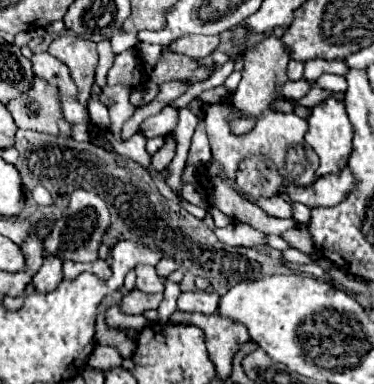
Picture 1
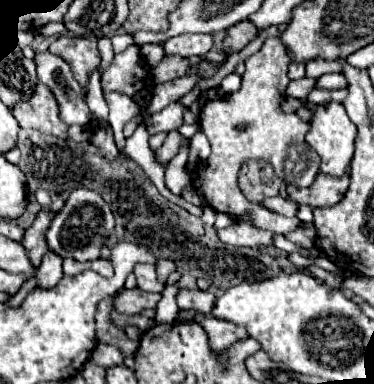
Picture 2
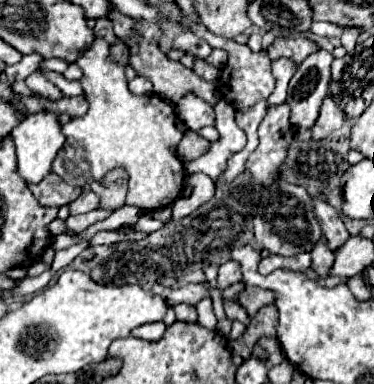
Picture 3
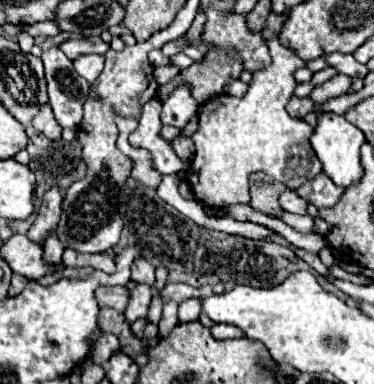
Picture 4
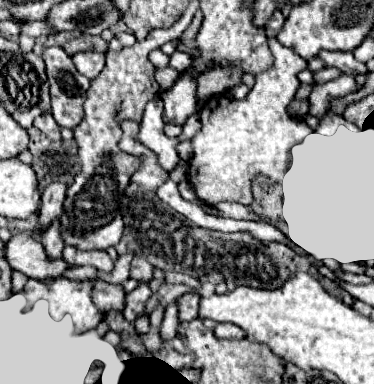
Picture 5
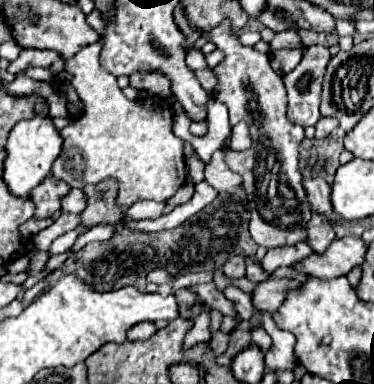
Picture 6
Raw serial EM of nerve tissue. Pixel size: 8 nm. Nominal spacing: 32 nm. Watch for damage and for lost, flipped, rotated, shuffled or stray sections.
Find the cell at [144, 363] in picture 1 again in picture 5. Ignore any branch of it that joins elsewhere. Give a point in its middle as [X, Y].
[231, 370]

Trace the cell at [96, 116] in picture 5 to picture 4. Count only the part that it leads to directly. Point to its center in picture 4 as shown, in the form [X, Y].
[91, 222]

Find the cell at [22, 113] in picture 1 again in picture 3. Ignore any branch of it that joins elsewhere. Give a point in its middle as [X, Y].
[329, 119]

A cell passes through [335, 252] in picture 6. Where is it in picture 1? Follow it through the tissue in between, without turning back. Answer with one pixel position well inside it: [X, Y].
[2, 253]

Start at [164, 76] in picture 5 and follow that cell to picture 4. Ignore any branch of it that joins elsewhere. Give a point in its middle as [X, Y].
[165, 75]

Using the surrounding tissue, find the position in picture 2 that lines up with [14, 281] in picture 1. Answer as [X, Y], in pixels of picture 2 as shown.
[14, 281]

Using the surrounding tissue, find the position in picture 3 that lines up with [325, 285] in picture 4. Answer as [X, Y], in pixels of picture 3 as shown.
[48, 285]

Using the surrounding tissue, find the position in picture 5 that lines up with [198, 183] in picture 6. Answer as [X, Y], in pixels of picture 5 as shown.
[175, 183]

